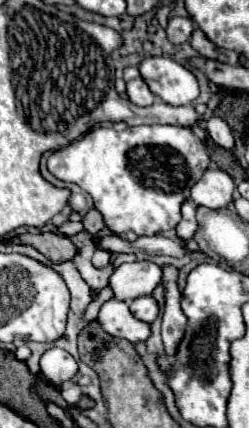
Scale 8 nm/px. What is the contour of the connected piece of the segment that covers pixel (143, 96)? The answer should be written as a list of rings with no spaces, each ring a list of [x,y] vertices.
[[[138,77],[138,79],[132,79],[128,83],[128,99],[132,103],[140,105],[140,107],[148,107],[148,105],[152,105],[156,101],[156,95],[148,89],[148,85],[144,83],[144,79]]]

